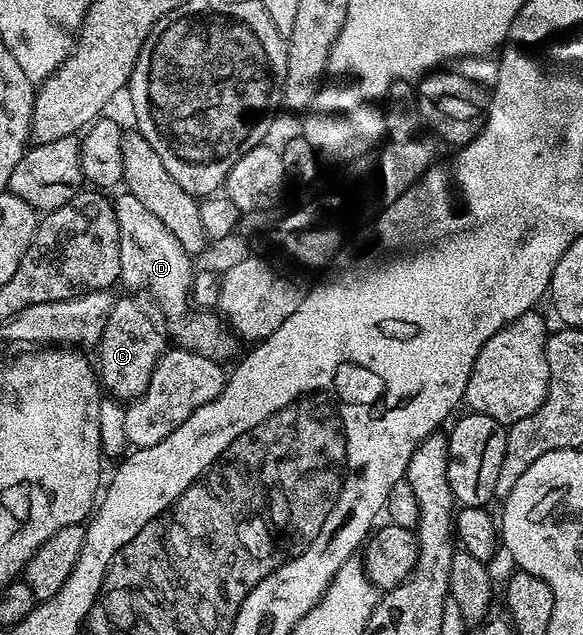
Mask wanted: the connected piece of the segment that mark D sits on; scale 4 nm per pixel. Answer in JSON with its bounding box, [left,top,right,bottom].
[112,189,240,361]

